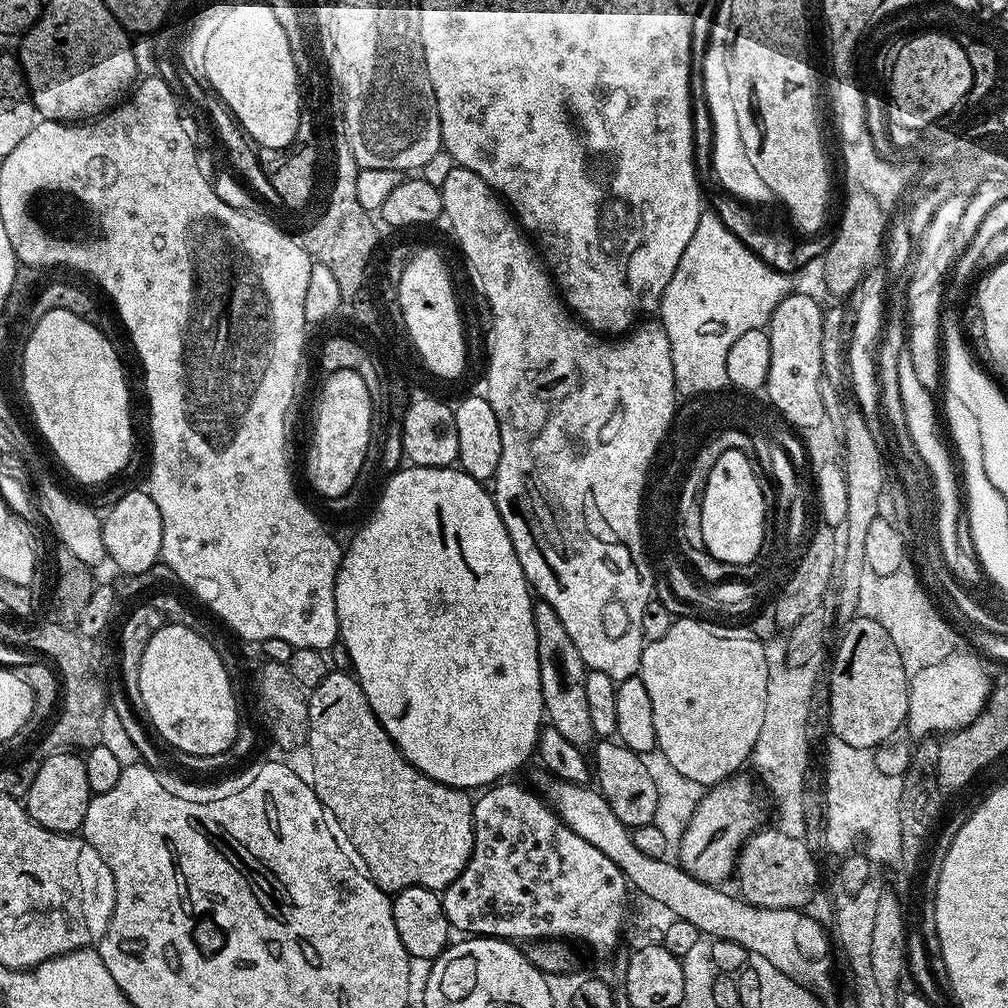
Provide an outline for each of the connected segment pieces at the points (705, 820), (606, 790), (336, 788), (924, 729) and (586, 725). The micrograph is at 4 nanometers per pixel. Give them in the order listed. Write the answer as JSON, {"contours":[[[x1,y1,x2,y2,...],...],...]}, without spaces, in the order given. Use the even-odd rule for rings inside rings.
{"contours":[[[740,779,709,787,682,834,678,863,703,884,723,885,723,880,736,871,736,860,744,841,757,831,756,800,752,797,751,786]],[[612,738,601,739,595,745,595,750,594,784,606,798,610,810,618,814,618,822,625,824,630,830,653,823,658,807,658,789,647,773,645,757]],[[329,671,328,676,324,677,316,688,311,689,308,698,308,738,306,744,312,754,314,774,312,775,310,783,313,790,316,792,316,797,322,801,327,815,334,821,335,827,342,833,343,839,347,841,350,848,350,843,352,843,353,849,351,848,351,851,355,853,359,863,363,865,368,875,372,877,372,881,377,884,382,891,395,894,402,890,406,890,410,886,422,886,423,888,430,888,433,890,443,890,450,886,450,882,454,882,454,878,458,878,458,874,462,874,462,870,466,866,466,862,470,862,470,854,474,850,474,818,472,817,473,797,469,795,467,791,452,788,448,784,440,784,436,780,431,780,429,776,419,772,409,760,405,760,399,748,396,747,395,742,388,737,386,730,378,722,378,718,374,714,374,710,366,698,366,694,362,690,360,681,356,679,351,671]],[[962,650,955,651,942,662,922,668,916,675,909,677,908,719,905,720,905,727,914,740,956,732,972,722,983,710,991,692,992,678,982,666,983,661,977,655,967,653]],[[538,600,533,603,535,634,538,638,539,681,542,682,542,696,545,717,549,725,574,747,584,750,591,747,596,735,591,725,590,710,587,708,586,678,589,669,582,662,578,646,570,642,570,634,549,603]]]}

